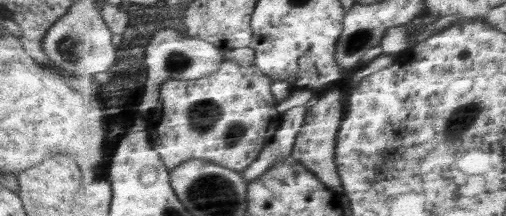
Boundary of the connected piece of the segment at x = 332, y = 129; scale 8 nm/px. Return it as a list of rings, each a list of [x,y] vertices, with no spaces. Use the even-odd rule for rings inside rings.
[[[338,85],[320,92],[318,98],[318,104],[308,111],[306,123],[300,131],[299,140],[292,154],[296,160],[302,160],[331,189],[343,194],[344,181],[343,176],[340,175],[340,167],[336,164],[336,146],[339,143],[340,128],[343,127],[348,109],[344,107],[344,94]]]

